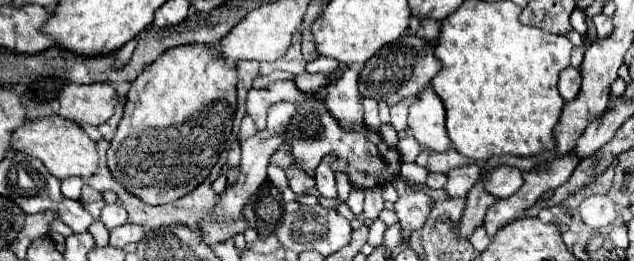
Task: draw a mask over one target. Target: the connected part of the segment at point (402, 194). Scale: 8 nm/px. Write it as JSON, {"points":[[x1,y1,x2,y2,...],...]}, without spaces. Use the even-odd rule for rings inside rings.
{"points":[[395,175,391,185,399,193,399,199,395,201,395,211,397,211,399,223,403,227,403,237,409,239,411,231,423,227,425,219,431,213,433,199,427,193,423,193,421,189,413,187,411,183,407,183,401,175]]}

